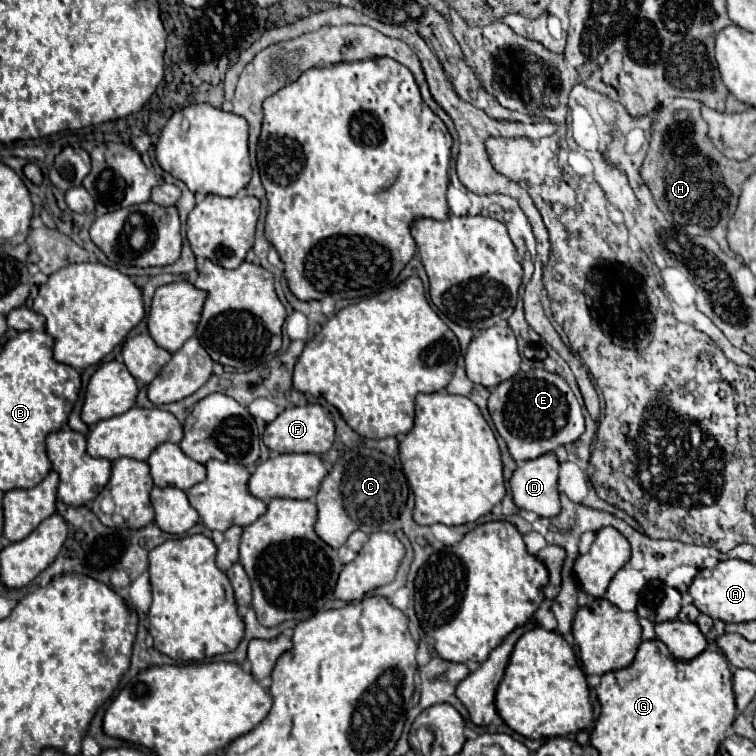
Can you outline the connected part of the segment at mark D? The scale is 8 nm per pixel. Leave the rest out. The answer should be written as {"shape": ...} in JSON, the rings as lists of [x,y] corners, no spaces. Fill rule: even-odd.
{"shape":[[[553,452],[527,460],[509,480],[513,502],[519,510],[531,510],[541,518],[555,518],[561,512],[557,492],[557,458]]]}

